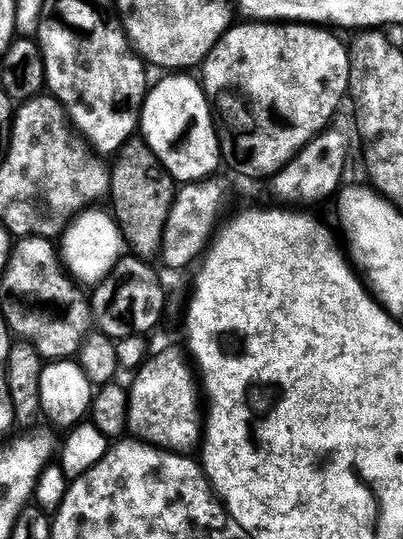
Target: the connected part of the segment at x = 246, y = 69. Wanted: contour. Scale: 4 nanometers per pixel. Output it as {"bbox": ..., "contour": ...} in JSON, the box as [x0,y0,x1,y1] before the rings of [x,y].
{"bbox":[202,22,353,180],"contour":[[[243,22],[235,28],[229,27],[221,37],[220,41],[214,46],[213,50],[202,63],[202,83],[205,92],[208,93],[208,99],[215,111],[221,117],[228,116],[228,124],[238,131],[233,134],[232,140],[236,143],[236,160],[240,163],[240,172],[244,176],[249,176],[252,180],[260,180],[267,174],[268,168],[279,170],[288,164],[292,157],[298,155],[301,148],[307,146],[316,136],[320,135],[329,127],[328,123],[332,120],[332,115],[339,113],[342,106],[336,103],[336,96],[345,96],[340,92],[340,88],[349,91],[350,86],[344,83],[344,72],[353,75],[353,67],[349,56],[349,45],[343,39],[337,44],[328,44],[328,56],[308,56],[308,36],[316,36],[316,26],[309,26],[307,23],[295,22]]]}

